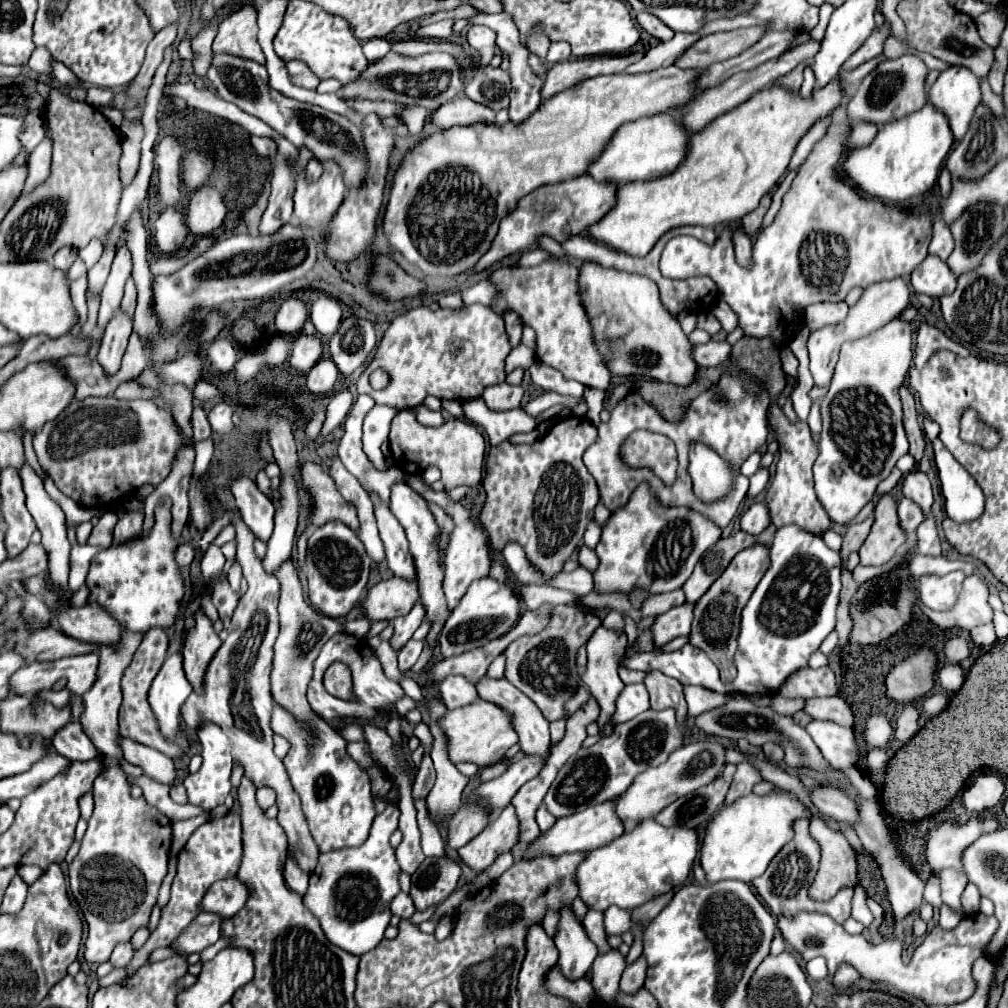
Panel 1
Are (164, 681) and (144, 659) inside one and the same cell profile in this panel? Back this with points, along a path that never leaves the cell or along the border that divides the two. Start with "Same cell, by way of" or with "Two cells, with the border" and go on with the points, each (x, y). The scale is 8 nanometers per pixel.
Two cells, with the border (167, 655), (159, 673), (151, 684), (148, 701), (158, 720), (159, 728), (166, 737), (172, 739), (172, 737), (175, 737), (176, 731), (182, 730)

